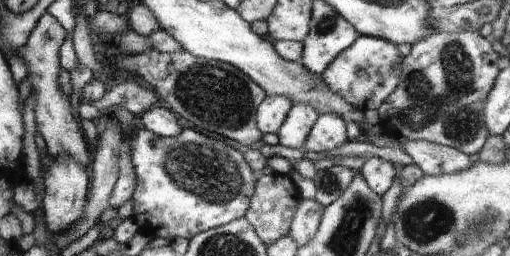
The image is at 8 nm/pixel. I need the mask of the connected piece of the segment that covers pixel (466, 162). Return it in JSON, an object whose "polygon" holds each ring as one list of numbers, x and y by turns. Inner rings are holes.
{"polygon":[[388,136,396,138,396,140,401,144,401,148,409,154,412,162,416,163,423,170,424,175,437,175,441,172,453,173,464,170,472,164,469,155,464,154,455,148,431,143,422,139,410,140,404,137]]}

